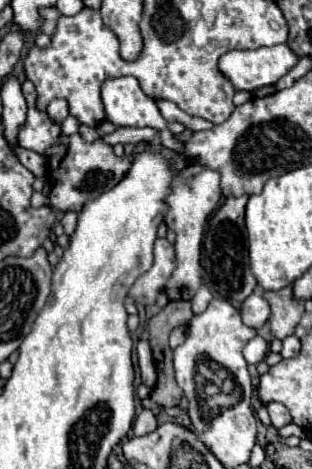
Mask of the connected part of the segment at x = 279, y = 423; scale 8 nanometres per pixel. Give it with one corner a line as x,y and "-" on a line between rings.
266,403
266,409
270,413
270,419
272,419
272,425
276,429
288,425
292,419
290,419
290,413
286,411
286,407
282,407
282,403

